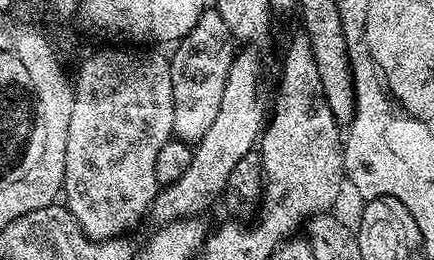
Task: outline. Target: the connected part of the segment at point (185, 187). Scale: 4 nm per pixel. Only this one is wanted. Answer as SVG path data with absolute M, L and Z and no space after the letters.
M242 49L235 54L232 65L228 69L228 81L224 85L224 98L220 101L220 113L216 113L216 121L212 121L212 126L209 127L208 133L204 133L202 140L193 144L192 165L188 165L188 169L184 169L184 177L180 177L180 181L165 184L154 199L152 219L154 215L155 224L165 225L173 223L175 219L188 219L197 216L200 213L198 211L202 210L217 195L219 198L225 192L228 173L232 173L236 161L240 161L240 157L244 157L244 153L255 150L264 130L262 91L258 88L258 82L262 79L262 63L250 51L253 50Z

